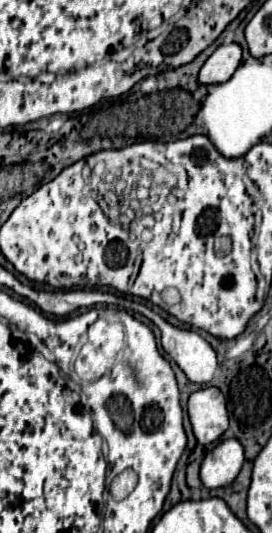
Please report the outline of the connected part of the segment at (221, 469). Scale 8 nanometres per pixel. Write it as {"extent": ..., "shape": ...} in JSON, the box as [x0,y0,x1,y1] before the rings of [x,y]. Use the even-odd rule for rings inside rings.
{"extent":[201,439,243,489],"shape":[[[237,439],[221,441],[211,453],[205,455],[201,465],[201,481],[207,489],[227,487],[235,481],[243,467],[243,447]]]}

